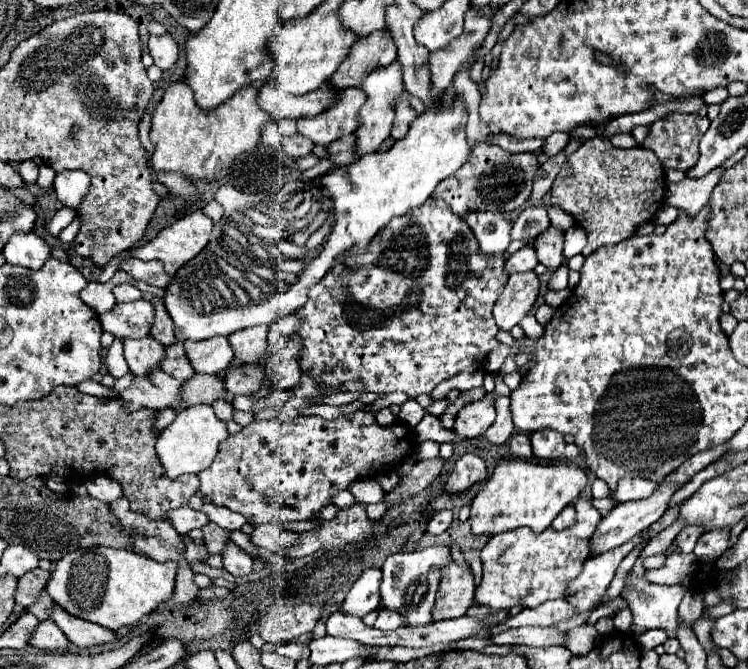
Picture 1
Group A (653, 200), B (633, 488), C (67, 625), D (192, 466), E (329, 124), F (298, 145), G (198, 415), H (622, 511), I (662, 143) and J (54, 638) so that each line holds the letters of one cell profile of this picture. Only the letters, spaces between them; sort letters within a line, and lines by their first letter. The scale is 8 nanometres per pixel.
A
B
C
D G
E
F
H
I
J

